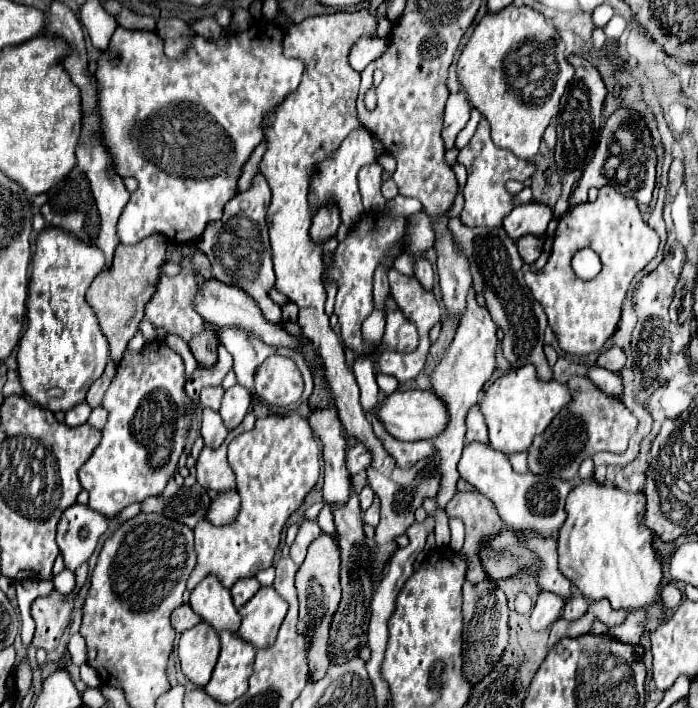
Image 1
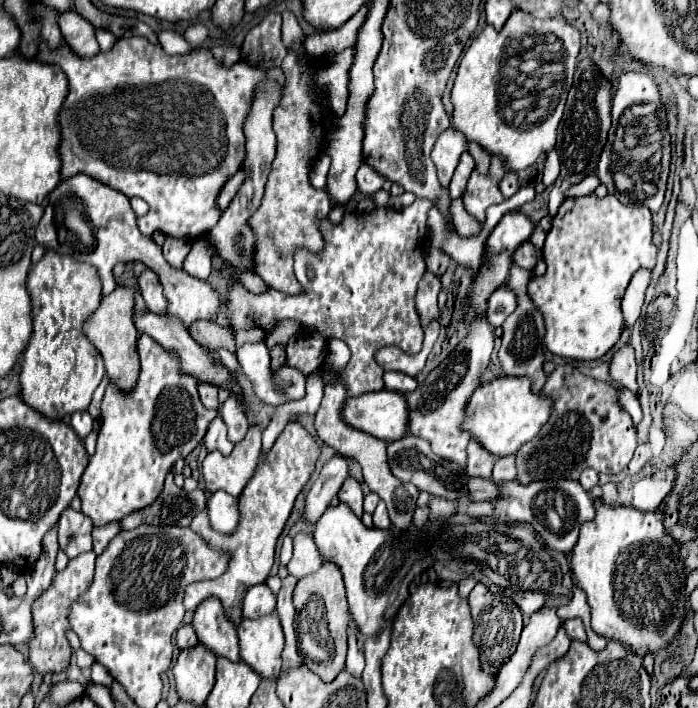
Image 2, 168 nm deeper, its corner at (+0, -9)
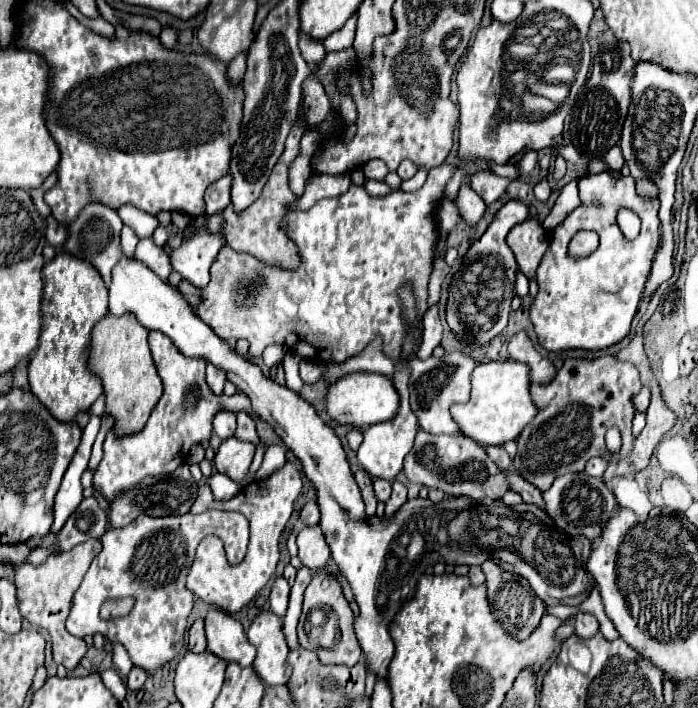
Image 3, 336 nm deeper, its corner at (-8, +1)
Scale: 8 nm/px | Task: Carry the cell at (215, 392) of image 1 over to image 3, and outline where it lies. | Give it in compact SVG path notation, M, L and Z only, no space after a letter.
M207 366L207 384L213 390L213 394L223 394L223 384L225 384L225 372L217 366Z

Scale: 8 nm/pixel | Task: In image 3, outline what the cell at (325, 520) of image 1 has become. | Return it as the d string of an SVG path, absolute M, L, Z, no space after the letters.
M129 258L117 262L113 268L113 282L109 286L109 310L115 316L133 312L147 330L159 330L169 336L183 356L203 358L221 368L227 380L251 400L253 414L271 424L271 428L281 436L283 444L301 460L307 478L317 490L317 502L321 508L319 524L331 548L331 558L347 578L359 604L355 632L361 642L365 662L375 674L387 674L387 666L395 650L389 624L401 606L413 596L415 588L409 586L409 582L415 582L421 576L415 572L425 568L425 558L429 564L443 560L451 566L481 566L485 560L493 560L503 568L523 564L523 560L513 552L497 550L497 540L493 542L489 538L487 506L473 498L445 496L441 502L413 498L407 500L393 518L373 516L361 520L365 510L361 492L333 428L329 428L317 416L315 408L301 400L297 392L265 378L259 366L239 356L193 312L177 288L161 282L147 266L141 266L141 262Z

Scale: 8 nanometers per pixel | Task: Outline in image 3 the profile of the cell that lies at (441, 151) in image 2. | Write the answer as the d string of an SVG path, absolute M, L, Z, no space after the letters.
M449 162L433 168L427 182L417 192L407 194L395 190L385 198L373 198L363 186L351 184L345 194L321 200L311 210L291 210L285 216L283 226L289 238L297 244L301 256L301 266L293 272L265 266L251 254L237 254L225 244L217 256L217 262L211 266L211 282L203 288L203 302L195 314L223 340L249 340L249 354L253 358L261 356L269 344L285 344L287 348L299 350L299 354L307 358L317 358L323 362L347 362L349 358L359 356L377 336L383 342L383 354L391 360L399 360L399 356L403 356L403 342L407 338L415 338L415 356L421 346L423 326L421 320L405 320L399 288L411 286L417 314L423 316L429 308L427 286L433 272L433 248L437 242L433 214L455 168L457 166Z

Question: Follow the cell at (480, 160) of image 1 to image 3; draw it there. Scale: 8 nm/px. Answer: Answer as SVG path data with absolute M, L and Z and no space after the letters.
M479 170L471 176L469 184L485 200L485 204L491 206L493 202L497 202L507 192L507 186L511 182L513 182L511 178L499 178L491 170Z

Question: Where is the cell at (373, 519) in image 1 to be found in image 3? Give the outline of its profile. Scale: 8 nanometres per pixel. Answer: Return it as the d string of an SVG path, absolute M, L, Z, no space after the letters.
M393 480L393 492L391 492L391 498L385 502L385 516L391 518L403 504L407 502L407 490L401 482Z

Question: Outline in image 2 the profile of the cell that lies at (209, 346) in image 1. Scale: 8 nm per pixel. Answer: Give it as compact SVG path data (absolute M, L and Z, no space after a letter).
M197 320L189 326L189 332L195 340L199 340L199 344L203 344L205 348L209 348L211 352L215 352L217 348L225 346L232 353L236 351L236 343L233 340L233 334L229 328L223 328L211 320Z

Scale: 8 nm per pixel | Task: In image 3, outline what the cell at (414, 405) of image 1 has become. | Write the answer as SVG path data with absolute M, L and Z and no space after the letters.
M357 372L349 374L327 390L327 414L339 424L351 424L355 428L373 426L379 422L393 420L399 410L399 392L387 376L371 374L371 372Z

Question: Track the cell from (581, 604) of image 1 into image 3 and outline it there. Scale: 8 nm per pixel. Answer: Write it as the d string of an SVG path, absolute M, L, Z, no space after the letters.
M579 612L575 616L575 634L579 638L591 638L599 632L599 622L589 612Z

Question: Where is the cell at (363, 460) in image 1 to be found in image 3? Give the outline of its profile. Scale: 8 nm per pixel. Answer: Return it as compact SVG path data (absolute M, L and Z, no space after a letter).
M309 500L303 510L301 510L301 520L307 524L307 526L313 526L313 524L319 524L319 516L321 516L321 510L317 506L317 500Z

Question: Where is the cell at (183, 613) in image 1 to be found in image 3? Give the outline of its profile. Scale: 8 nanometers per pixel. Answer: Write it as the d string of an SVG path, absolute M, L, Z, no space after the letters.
M197 618L193 626L189 628L189 650L193 652L205 652L207 650L207 640L205 640L205 630L203 630L203 620Z

